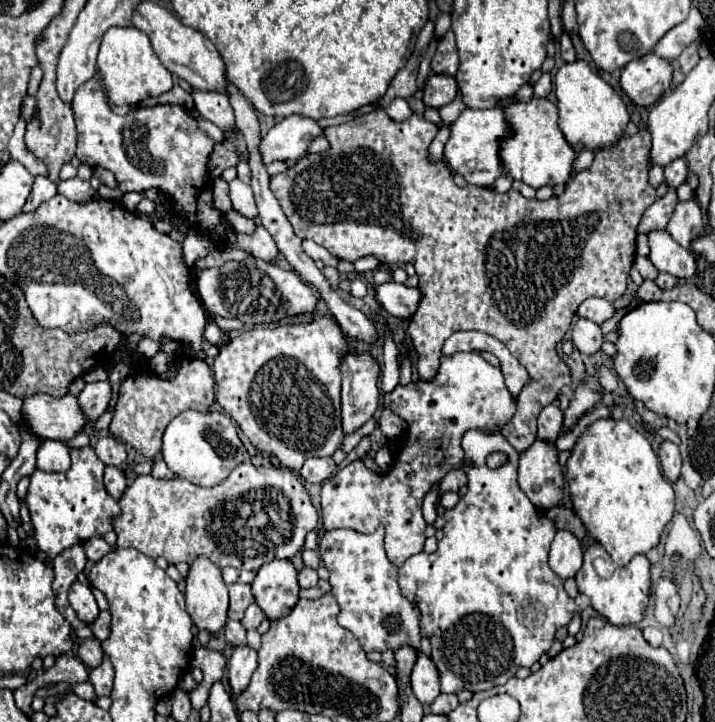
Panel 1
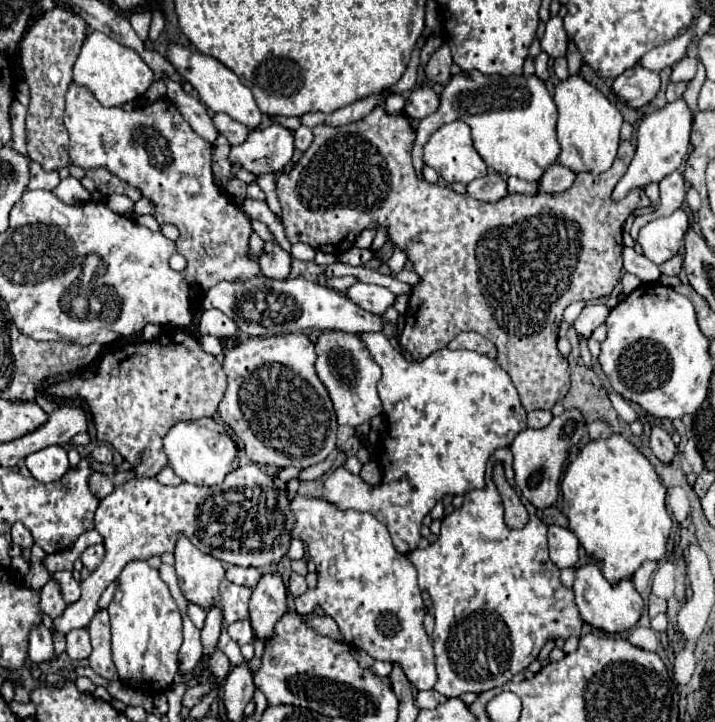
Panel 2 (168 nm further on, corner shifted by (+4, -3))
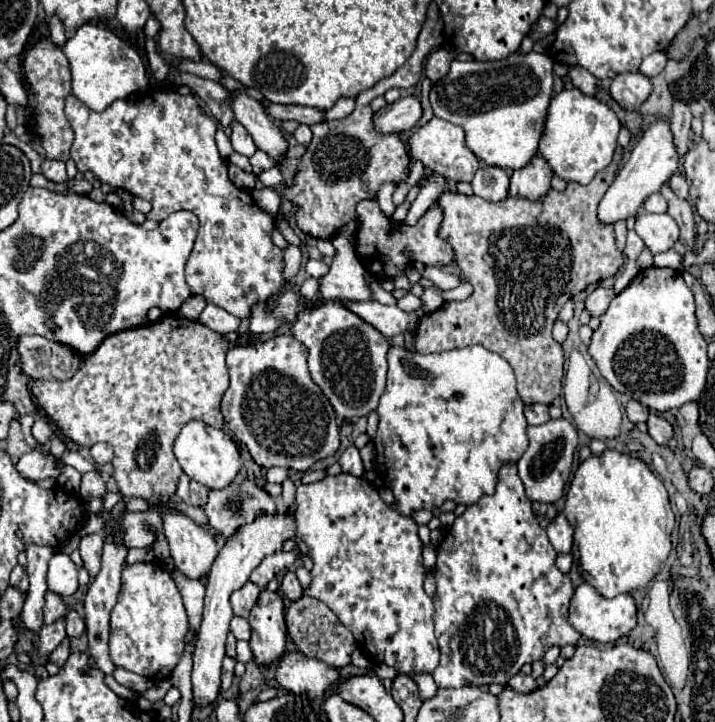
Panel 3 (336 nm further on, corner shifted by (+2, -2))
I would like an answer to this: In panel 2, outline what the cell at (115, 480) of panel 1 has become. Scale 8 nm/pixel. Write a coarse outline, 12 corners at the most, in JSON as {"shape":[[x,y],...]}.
{"shape":[[93,473],[89,487],[99,499],[113,491],[105,473]]}

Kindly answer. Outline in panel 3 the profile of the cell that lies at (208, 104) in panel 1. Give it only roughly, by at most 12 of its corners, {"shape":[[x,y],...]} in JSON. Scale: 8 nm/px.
{"shape":[[233,122],[235,152],[253,156],[257,146],[243,124]]}

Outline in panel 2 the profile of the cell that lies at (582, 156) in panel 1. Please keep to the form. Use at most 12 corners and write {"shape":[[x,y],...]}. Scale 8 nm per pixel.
{"shape":[[555,163],[541,177],[539,193],[563,193],[575,171]]}

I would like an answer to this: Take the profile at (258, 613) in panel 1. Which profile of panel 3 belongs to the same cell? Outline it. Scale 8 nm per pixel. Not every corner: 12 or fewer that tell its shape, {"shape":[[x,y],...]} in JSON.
{"shape":[[233,616],[231,632],[237,640],[249,640],[249,622]]}

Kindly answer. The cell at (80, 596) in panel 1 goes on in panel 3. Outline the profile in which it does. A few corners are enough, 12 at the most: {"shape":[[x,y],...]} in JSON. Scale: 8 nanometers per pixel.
{"shape":[[67,554],[51,558],[47,584],[59,596],[77,592],[77,566]]}

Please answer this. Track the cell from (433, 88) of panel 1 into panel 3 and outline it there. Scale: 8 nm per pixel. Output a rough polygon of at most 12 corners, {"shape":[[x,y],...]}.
{"shape":[[413,96],[373,114],[379,134],[409,132],[421,118]]}

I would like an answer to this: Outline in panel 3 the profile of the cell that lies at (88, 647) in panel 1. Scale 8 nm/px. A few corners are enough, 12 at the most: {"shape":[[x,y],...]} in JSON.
{"shape":[[67,610],[65,628],[69,638],[83,634],[85,624],[77,610]]}

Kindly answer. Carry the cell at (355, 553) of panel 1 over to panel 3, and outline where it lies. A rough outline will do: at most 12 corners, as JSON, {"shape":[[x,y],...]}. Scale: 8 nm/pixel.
{"shape":[[347,472],[297,488],[313,582],[369,656],[439,644],[417,522]]}

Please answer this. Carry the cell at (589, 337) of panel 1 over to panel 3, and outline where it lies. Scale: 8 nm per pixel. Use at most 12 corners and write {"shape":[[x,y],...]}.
{"shape":[[597,286],[585,300],[593,316],[607,312],[613,288]]}

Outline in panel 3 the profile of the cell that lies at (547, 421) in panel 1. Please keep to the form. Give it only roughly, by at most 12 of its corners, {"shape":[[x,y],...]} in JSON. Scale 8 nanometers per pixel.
{"shape":[[527,404],[525,418],[529,424],[549,422],[545,404]]}

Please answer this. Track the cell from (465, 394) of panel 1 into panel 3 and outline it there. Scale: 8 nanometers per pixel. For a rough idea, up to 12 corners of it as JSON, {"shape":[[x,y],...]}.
{"shape":[[387,352],[395,510],[493,494],[527,450],[507,360]]}

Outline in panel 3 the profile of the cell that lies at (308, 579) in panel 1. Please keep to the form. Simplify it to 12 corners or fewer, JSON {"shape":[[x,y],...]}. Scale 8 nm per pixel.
{"shape":[[293,570],[285,572],[281,592],[289,600],[301,598],[299,580]]}

